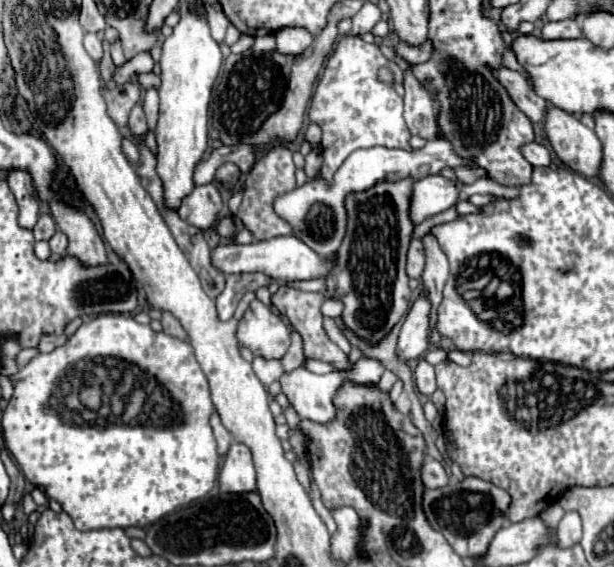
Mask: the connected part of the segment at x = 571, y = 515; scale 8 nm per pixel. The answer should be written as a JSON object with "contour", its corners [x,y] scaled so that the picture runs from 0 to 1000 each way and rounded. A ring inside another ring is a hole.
{"contour":[[[925,901],[915,915],[915,944],[906,947],[906,961],[912,961],[915,968],[925,968],[932,961],[938,961],[948,947],[948,919],[945,908],[938,901]]]}

